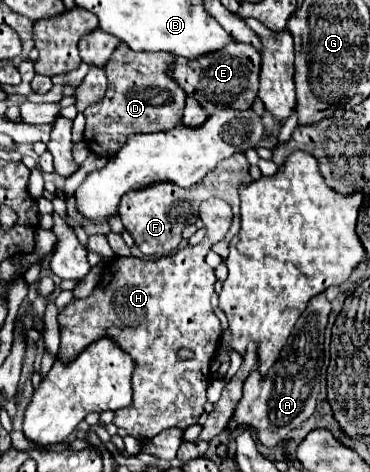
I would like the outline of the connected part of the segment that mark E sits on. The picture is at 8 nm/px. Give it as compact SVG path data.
M231 42L227 44L227 48L221 48L219 52L209 52L207 56L199 56L199 60L175 58L175 62L167 68L167 76L173 78L187 92L183 124L191 128L201 126L217 106L219 108L233 106L237 110L251 108L259 90L259 70L261 70L259 66L261 66L261 54L251 44L239 44L239 42Z

